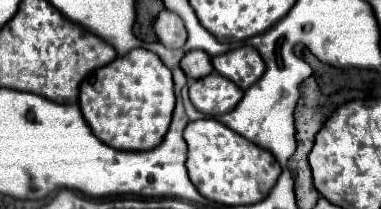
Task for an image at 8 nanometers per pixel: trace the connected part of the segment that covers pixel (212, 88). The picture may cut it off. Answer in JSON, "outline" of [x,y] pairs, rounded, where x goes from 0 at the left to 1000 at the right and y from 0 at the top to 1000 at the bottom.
{"outline":[[[572,349],[530,368],[499,407],[499,483],[509,493],[509,512],[556,560],[609,531],[635,455],[635,426],[625,426],[614,397],[604,397],[604,378]]]}

